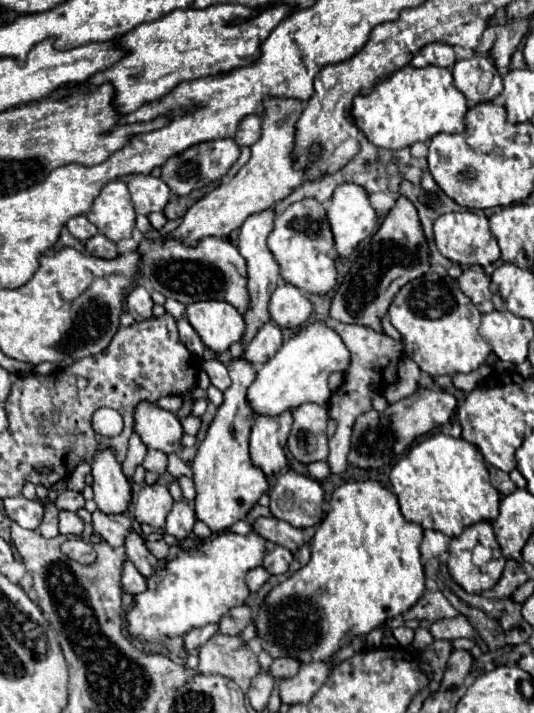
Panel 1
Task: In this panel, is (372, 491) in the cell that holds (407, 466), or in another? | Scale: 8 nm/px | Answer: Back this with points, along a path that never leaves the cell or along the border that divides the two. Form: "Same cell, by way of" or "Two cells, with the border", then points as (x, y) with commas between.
Two cells, with the border (388, 486), (397, 497), (403, 518), (409, 522), (419, 524), (419, 526), (423, 527), (424, 531)

